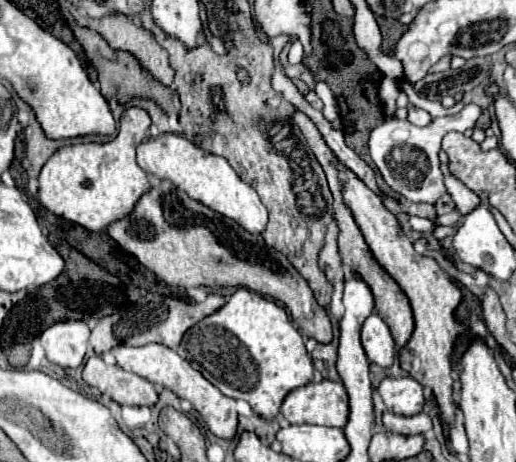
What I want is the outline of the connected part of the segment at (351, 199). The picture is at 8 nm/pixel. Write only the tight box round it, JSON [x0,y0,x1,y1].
[343,176,465,424]

